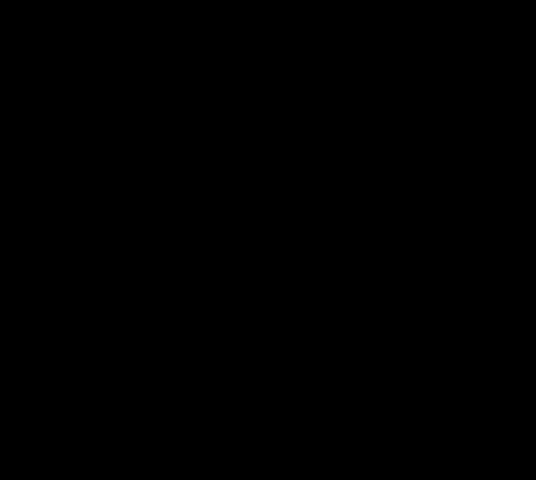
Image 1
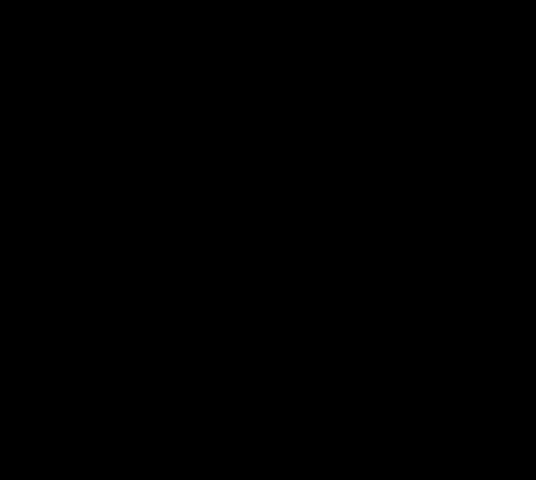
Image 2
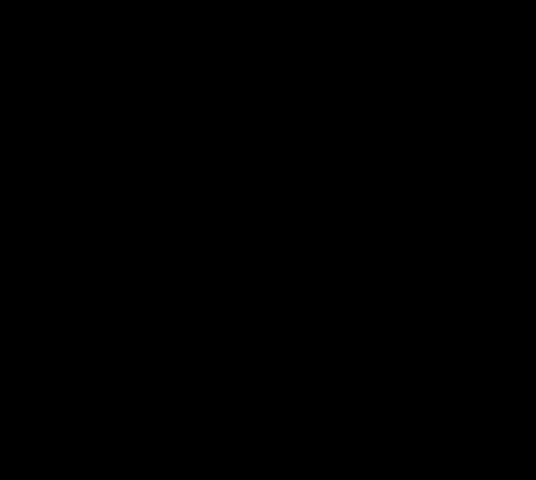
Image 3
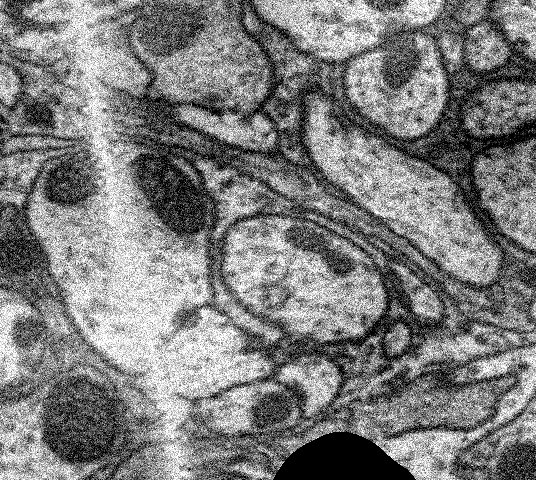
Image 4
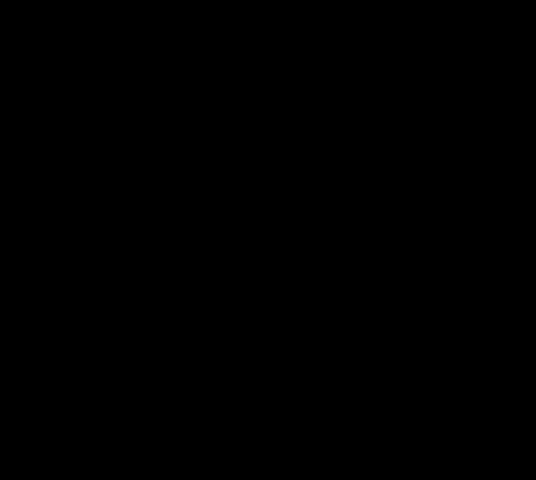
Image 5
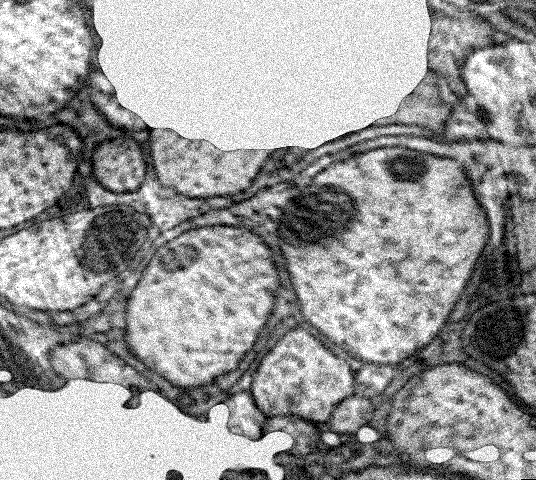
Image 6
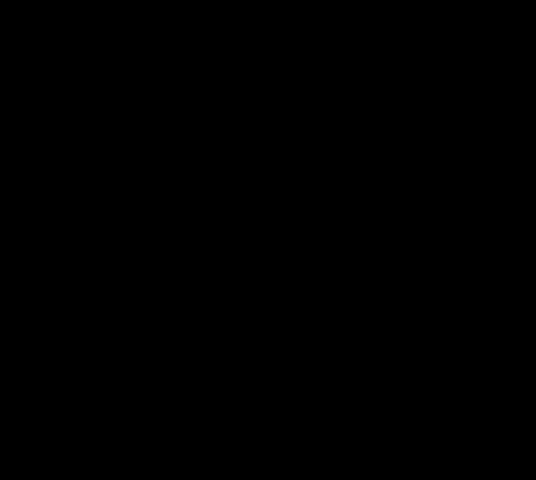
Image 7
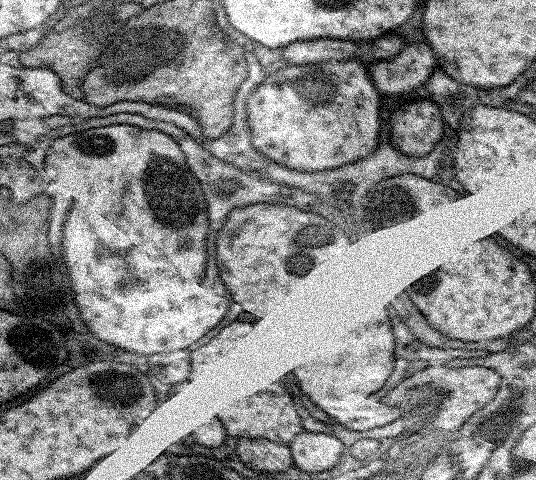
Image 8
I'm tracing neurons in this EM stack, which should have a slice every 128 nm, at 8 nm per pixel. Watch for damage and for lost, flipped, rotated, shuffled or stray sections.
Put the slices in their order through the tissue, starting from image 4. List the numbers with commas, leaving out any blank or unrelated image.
4, 8, 6

